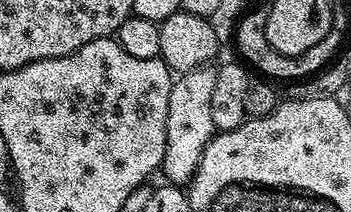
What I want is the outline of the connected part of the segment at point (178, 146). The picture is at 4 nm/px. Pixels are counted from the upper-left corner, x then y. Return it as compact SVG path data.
M211 64L200 69L191 69L188 73L181 73L173 80L170 87L170 103L166 107L166 151L162 166L163 180L177 187L184 187L191 182L192 176L198 171L198 163L202 159L204 149L212 141L217 132L214 119L210 119L210 99L214 96L214 79L216 69Z

